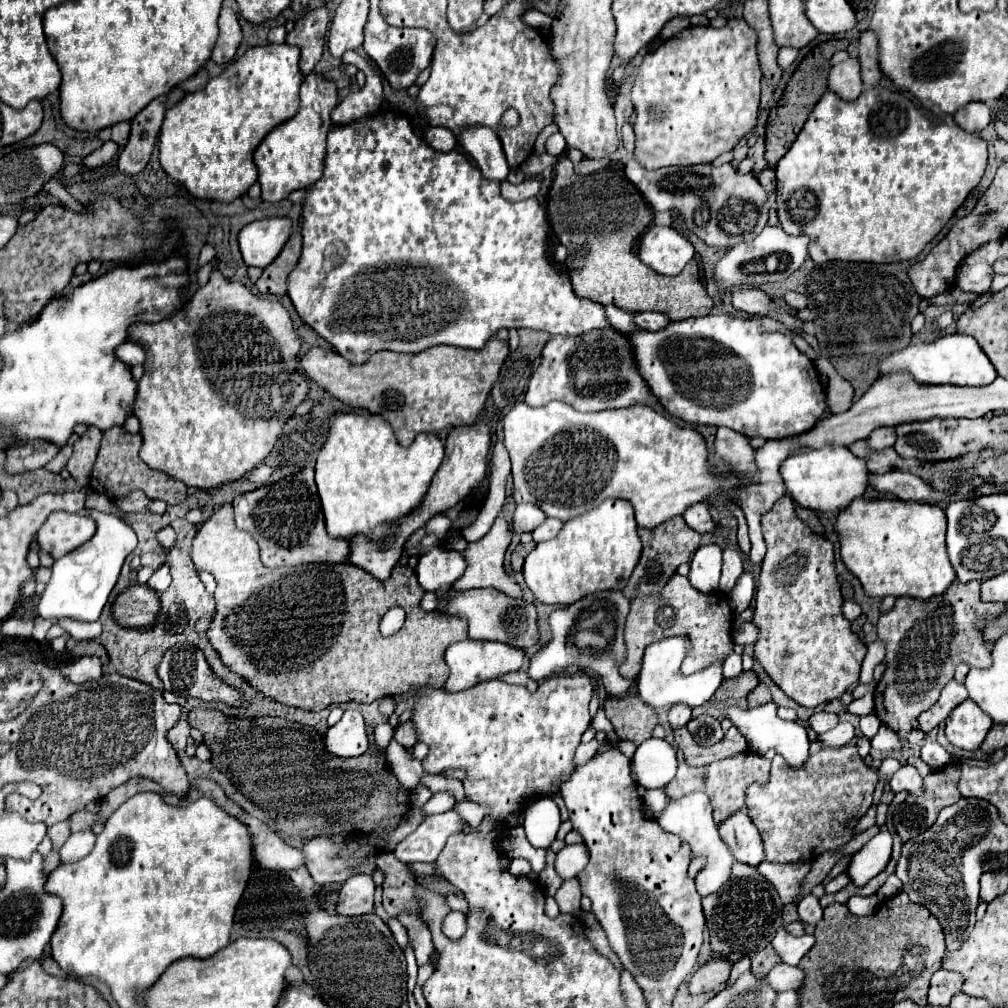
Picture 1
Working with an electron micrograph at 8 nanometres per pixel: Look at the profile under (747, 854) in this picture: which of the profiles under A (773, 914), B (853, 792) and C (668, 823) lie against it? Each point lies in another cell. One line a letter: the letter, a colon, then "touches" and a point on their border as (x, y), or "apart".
A: touches (746, 863)
B: touches (758, 833)
C: touches (726, 843)

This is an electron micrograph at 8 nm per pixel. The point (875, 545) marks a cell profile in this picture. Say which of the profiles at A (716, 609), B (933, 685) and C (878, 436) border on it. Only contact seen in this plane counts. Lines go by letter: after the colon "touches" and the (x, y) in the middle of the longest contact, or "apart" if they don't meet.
A: apart
B: touches (926, 599)
C: apart

